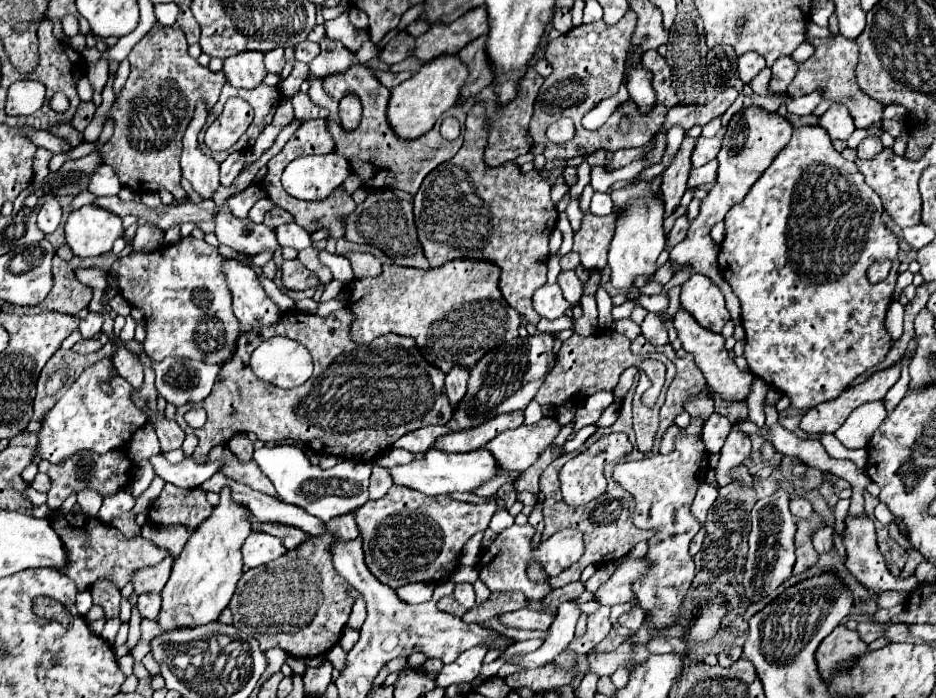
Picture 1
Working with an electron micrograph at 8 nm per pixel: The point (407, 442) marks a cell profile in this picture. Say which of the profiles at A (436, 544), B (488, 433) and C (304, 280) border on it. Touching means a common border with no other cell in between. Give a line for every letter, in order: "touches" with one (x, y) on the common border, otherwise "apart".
A: apart
B: touches (441, 437)
C: apart

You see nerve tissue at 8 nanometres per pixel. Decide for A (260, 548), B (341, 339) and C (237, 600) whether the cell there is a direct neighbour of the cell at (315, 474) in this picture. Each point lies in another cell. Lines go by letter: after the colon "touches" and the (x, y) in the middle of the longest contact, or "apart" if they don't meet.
A: apart
B: touches (357, 460)
C: touches (339, 516)

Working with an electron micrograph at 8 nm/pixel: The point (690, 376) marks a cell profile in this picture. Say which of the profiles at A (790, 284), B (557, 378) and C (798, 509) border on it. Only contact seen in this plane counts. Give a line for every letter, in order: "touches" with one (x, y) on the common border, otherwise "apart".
A: apart
B: touches (632, 351)
C: apart

